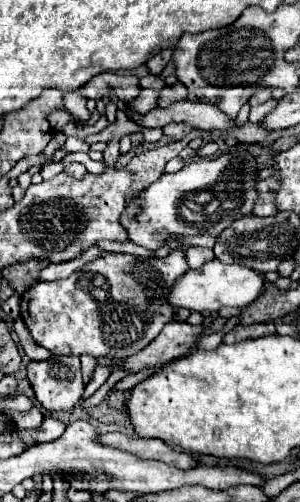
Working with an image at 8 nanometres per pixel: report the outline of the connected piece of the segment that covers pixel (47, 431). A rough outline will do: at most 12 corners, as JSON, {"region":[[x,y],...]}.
{"region":[[46,416],[34,440],[52,442],[60,438],[66,424],[58,418]]}

